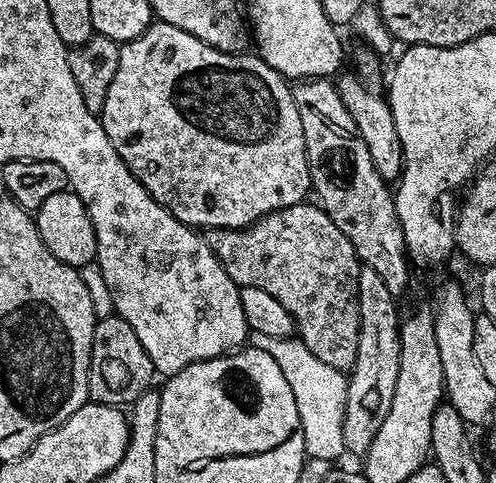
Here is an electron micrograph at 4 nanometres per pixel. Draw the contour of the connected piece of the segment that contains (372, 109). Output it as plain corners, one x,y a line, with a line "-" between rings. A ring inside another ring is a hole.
365,46
359,47
357,57
353,60
353,68
357,72
346,71
336,81
338,94
342,96
343,104
347,106
354,118
355,126
367,142
367,151
371,154
371,162
375,170
386,182
396,182
401,179
401,167
405,165
403,146
399,142
399,130
395,130
395,119
392,117
391,106
383,91
383,78
381,82
381,64
378,54
-
346,75
346,76
345,76
-
345,76
345,77
344,77

